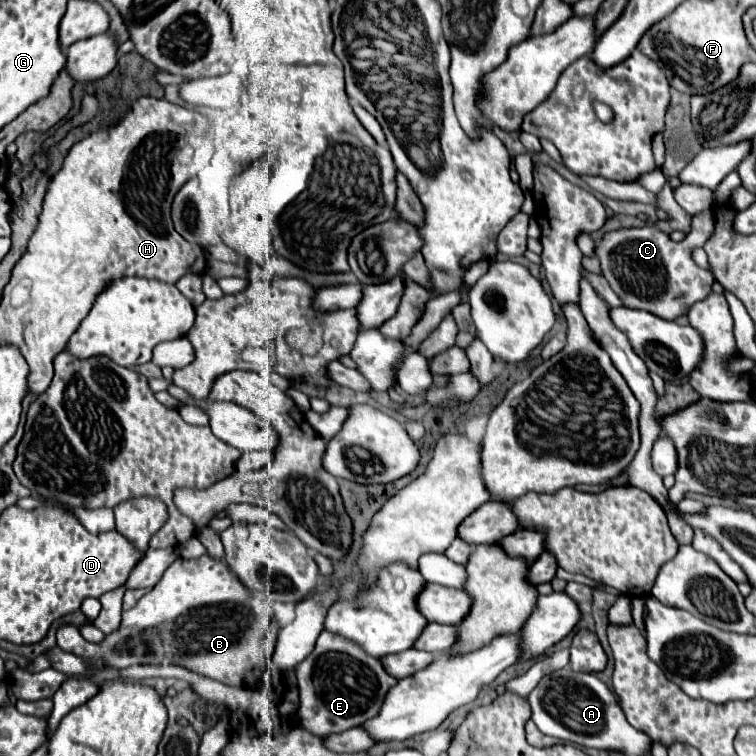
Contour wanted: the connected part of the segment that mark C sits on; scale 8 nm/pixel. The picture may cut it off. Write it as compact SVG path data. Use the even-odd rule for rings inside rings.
M713 212L692 217L691 232L681 242L673 242L667 234L653 226L623 228L605 234L603 242L597 246L595 254L601 262L603 276L623 300L627 308L647 310L663 320L675 320L687 314L687 310L703 300L703 286L713 286L715 276L711 270L699 268L691 260L691 250L703 247L713 234Z

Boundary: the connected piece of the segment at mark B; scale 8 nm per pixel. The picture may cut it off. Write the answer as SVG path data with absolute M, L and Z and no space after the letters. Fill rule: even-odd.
M203 554L201 558L195 558L195 560L177 558L163 572L163 578L159 580L159 584L153 590L149 590L137 602L137 606L133 606L131 610L125 610L121 628L109 634L101 644L89 644L87 640L81 638L77 626L67 624L57 630L57 646L63 648L65 652L73 652L81 658L87 658L89 662L103 662L105 666L115 670L121 670L133 664L175 664L195 674L223 682L227 686L253 690L265 680L263 676L259 676L259 672L265 666L269 666L273 660L277 630L263 640L251 638L249 628L251 628L253 612L249 602L251 602L249 590L241 584L241 580L229 570L229 566L223 560L211 558L209 554Z

